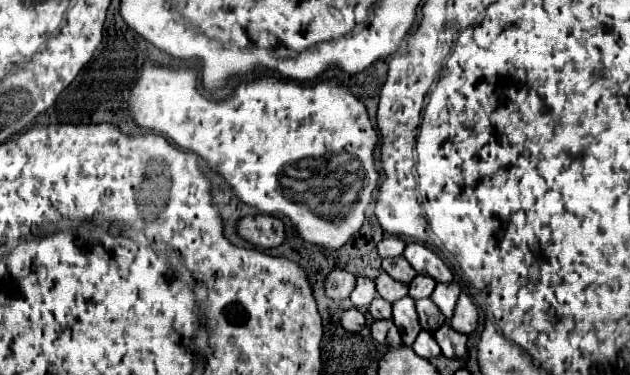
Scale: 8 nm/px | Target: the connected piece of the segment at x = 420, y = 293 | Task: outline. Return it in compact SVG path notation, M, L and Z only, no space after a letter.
M417 276L411 284L409 284L409 296L413 300L421 300L421 298L429 298L435 290L437 282L429 276Z

